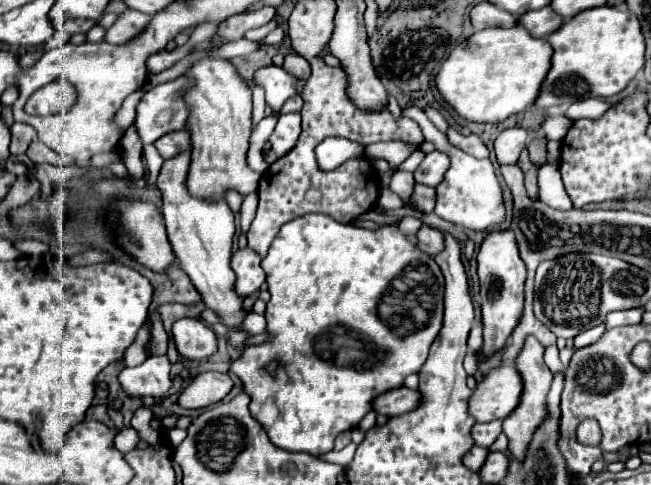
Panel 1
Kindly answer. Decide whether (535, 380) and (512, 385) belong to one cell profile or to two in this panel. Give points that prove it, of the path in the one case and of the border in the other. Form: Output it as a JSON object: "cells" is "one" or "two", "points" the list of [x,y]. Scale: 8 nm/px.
{"cells":"two","points":[[513,413],[521,405],[521,397],[525,391],[525,382],[523,381],[521,371],[515,365]]}

